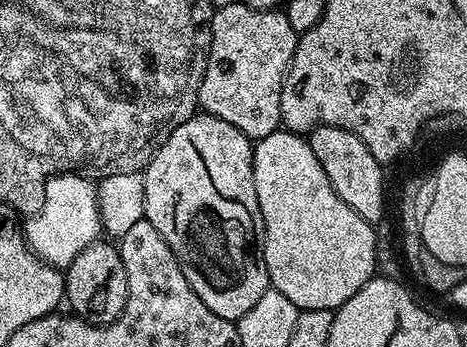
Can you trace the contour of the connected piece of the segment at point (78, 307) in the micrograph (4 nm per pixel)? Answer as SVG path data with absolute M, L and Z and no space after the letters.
M109 239L92 241L64 270L65 301L73 308L70 310L88 325L109 325L117 321L127 303L127 271L123 267L120 248L111 242Z

